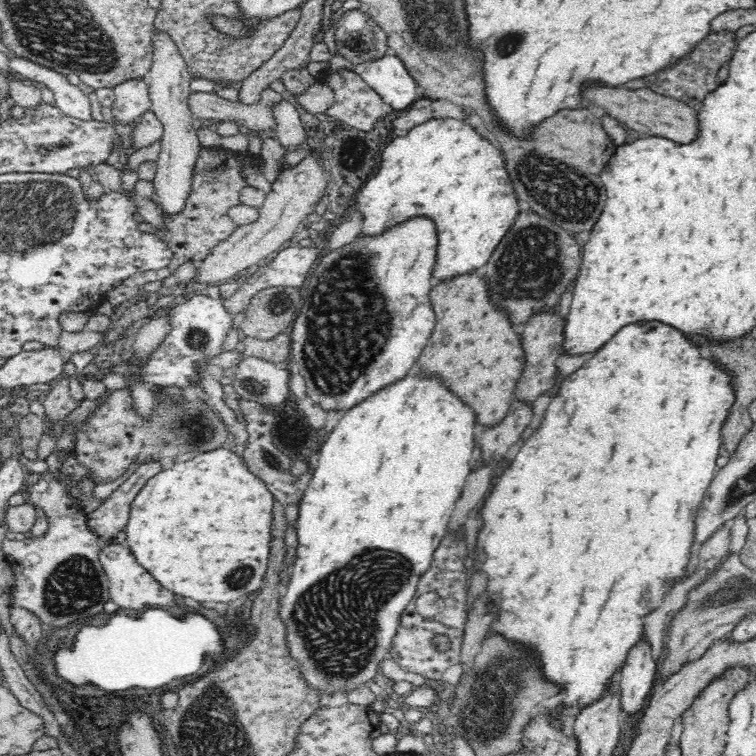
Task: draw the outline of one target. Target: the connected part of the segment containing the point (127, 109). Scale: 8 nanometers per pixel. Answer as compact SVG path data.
M134 76L113 88L115 103L111 112L122 124L134 121L137 116L150 111L148 83L144 76Z

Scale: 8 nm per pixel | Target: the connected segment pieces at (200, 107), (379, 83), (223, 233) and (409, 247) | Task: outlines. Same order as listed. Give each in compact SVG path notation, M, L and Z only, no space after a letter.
M266 88L260 94L260 100L254 105L230 102L216 91L191 92L188 94L188 106L193 118L220 120L245 125L250 131L274 129L274 119L270 104L282 100L282 95Z
M396 52L358 62L353 68L393 109L406 109L416 99L419 84Z
M201 146L198 159L195 161L194 169L191 172L191 188L186 196L186 200L178 213L166 213L161 208L161 201L157 197L157 192L150 200L156 204L160 210L162 224L153 226L153 224L140 222L142 230L156 232L162 240L165 240L173 250L173 259L170 264L160 268L160 270L148 270L131 276L121 287L114 288L114 292L108 294L108 302L116 308L119 304L127 300L136 298L140 293L145 293L144 286L148 282L164 280L170 276L177 266L190 262L203 261L223 240L232 234L235 224L229 220L228 212L230 208L238 206L241 203L241 190L248 186L244 170L246 168L259 168L260 172L264 168L262 154L254 158L247 150L246 152L236 152L236 150L226 150L224 148L212 148L212 146Z
M410 220L410 224L402 224L402 228L393 228L392 231L386 231L385 234L386 236L370 240L370 244L364 244L364 240L362 242L356 240L356 242L351 242L348 246L339 248L337 251L323 254L319 264L310 272L308 284L304 285L301 290L303 306L292 326L290 360L296 364L298 374L306 382L306 396L310 398L310 403L320 407L323 411L348 412L349 414L354 408L361 406L365 400L373 398L374 395L392 387L396 382L404 380L410 374L412 366L416 364L418 356L422 354L424 346L428 344L426 340L432 334L434 312L430 308L428 294L430 294L430 278L432 278L430 272L434 266L434 256L436 256L436 246L438 246L438 240L434 236L434 224L430 224L428 220Z

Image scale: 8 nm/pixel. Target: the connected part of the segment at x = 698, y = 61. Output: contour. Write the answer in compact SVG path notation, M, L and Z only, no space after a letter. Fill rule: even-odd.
M720 28L710 33L708 38L686 60L682 59L680 63L676 64L676 67L670 67L668 71L662 72L662 76L652 78L648 82L648 88L660 95L681 100L692 107L704 106L707 99L706 94L718 88L716 84L718 72L722 70L722 66L729 65L737 51L739 40L736 39L736 31L738 29Z

